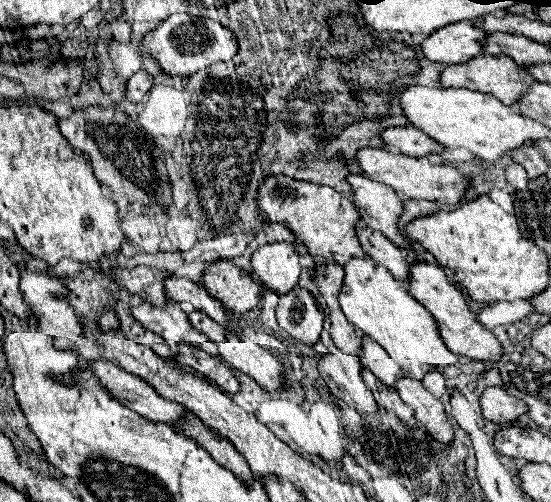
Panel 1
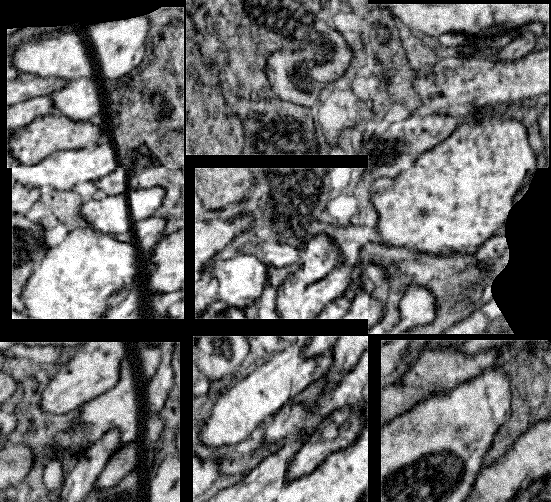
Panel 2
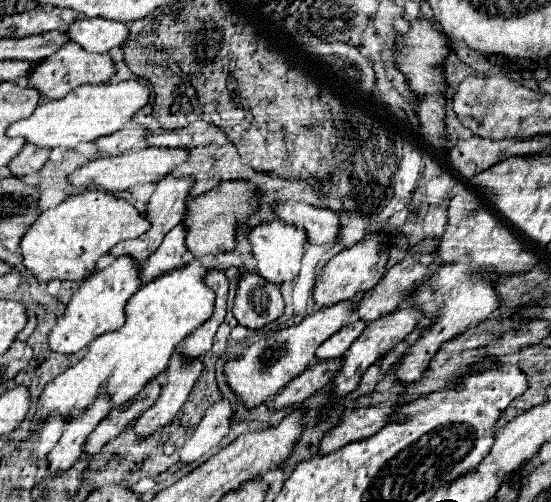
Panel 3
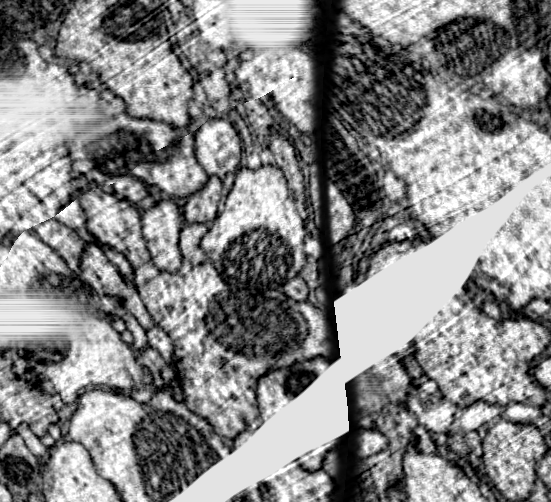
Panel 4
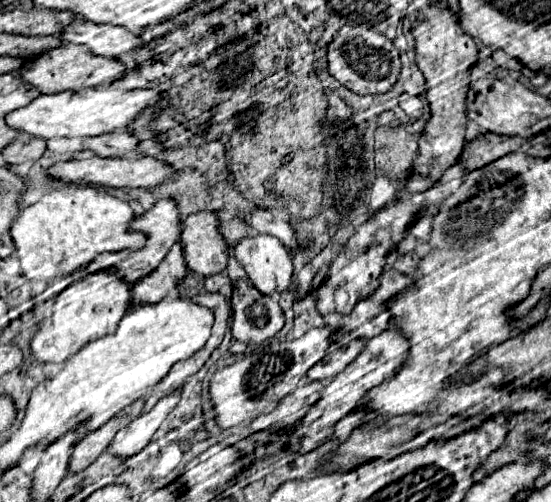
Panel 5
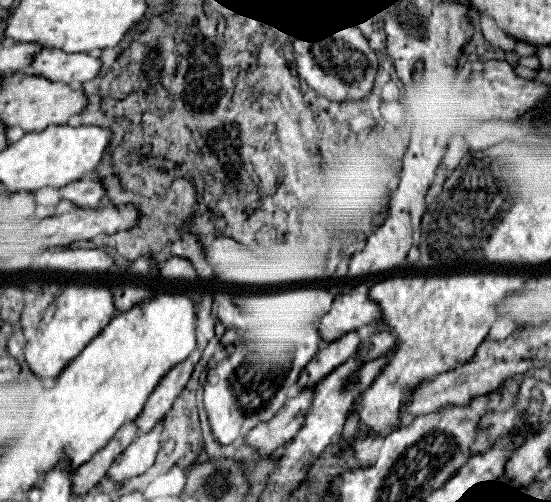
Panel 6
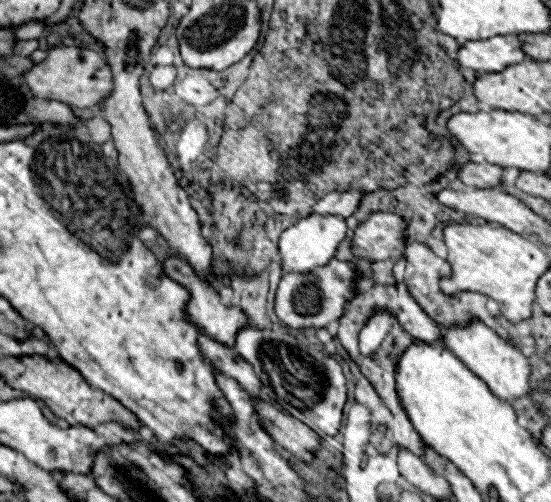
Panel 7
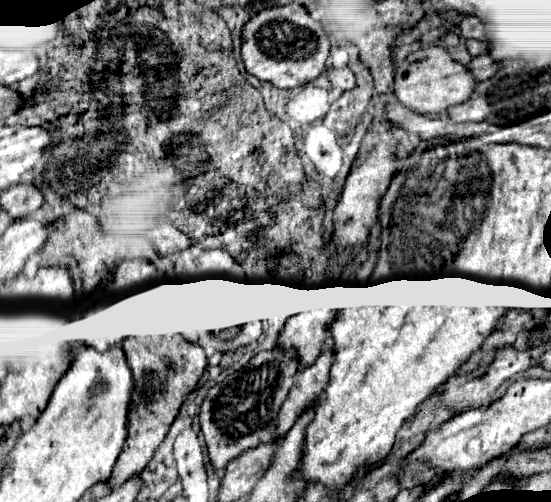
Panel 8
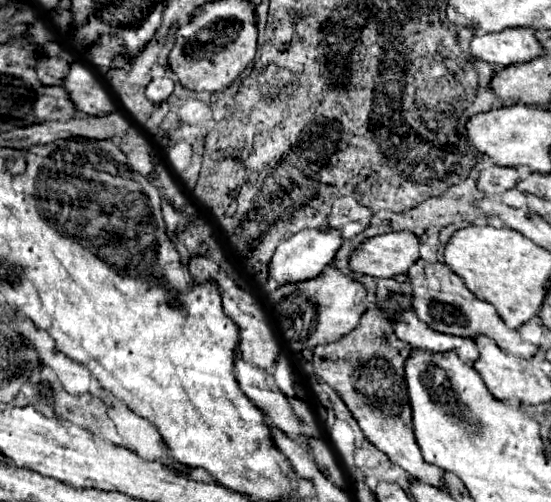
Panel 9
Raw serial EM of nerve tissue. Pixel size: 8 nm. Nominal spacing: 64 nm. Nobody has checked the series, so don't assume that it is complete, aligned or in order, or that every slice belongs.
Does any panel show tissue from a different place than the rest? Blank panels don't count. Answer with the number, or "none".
4

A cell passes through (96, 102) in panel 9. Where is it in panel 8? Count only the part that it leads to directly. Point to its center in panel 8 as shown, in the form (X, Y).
(430, 82)

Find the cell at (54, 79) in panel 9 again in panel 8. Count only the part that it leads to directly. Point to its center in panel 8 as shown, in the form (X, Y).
(482, 69)

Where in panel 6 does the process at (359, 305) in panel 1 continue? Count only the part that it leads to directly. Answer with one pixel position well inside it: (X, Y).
(108, 383)

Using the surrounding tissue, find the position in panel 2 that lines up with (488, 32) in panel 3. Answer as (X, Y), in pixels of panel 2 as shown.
(438, 13)

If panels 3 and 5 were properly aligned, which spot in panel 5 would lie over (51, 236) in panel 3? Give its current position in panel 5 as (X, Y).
(48, 225)

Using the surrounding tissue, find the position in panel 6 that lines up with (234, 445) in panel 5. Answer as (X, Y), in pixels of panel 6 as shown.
(241, 456)

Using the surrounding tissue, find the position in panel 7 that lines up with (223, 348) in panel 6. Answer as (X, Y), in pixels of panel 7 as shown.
(327, 344)

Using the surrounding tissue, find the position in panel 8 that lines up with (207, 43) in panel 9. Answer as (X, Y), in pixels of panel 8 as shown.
(288, 43)

